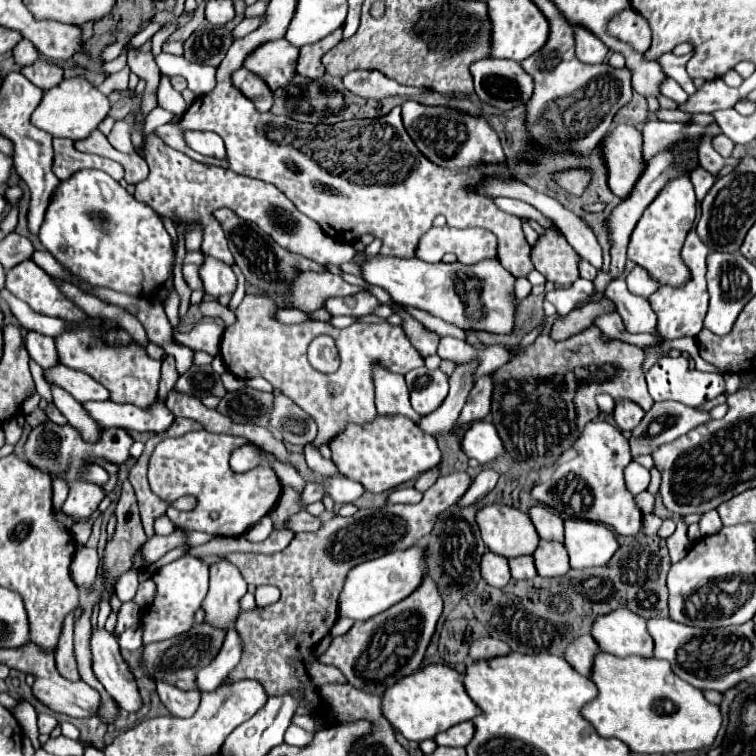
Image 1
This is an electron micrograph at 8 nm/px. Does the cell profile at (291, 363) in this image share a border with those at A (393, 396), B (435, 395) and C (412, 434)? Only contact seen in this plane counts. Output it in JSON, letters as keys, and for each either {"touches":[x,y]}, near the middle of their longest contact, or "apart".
{"A":{"touches":[374,392]},"B":{"touches":[413,368]},"C":{"touches":[346,423]}}

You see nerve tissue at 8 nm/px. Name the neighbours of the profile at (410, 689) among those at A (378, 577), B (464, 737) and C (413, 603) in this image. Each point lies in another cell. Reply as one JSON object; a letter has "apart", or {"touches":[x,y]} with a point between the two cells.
{"A":"apart","B":{"touches":[451,727]},"C":{"touches":[401,678]}}

